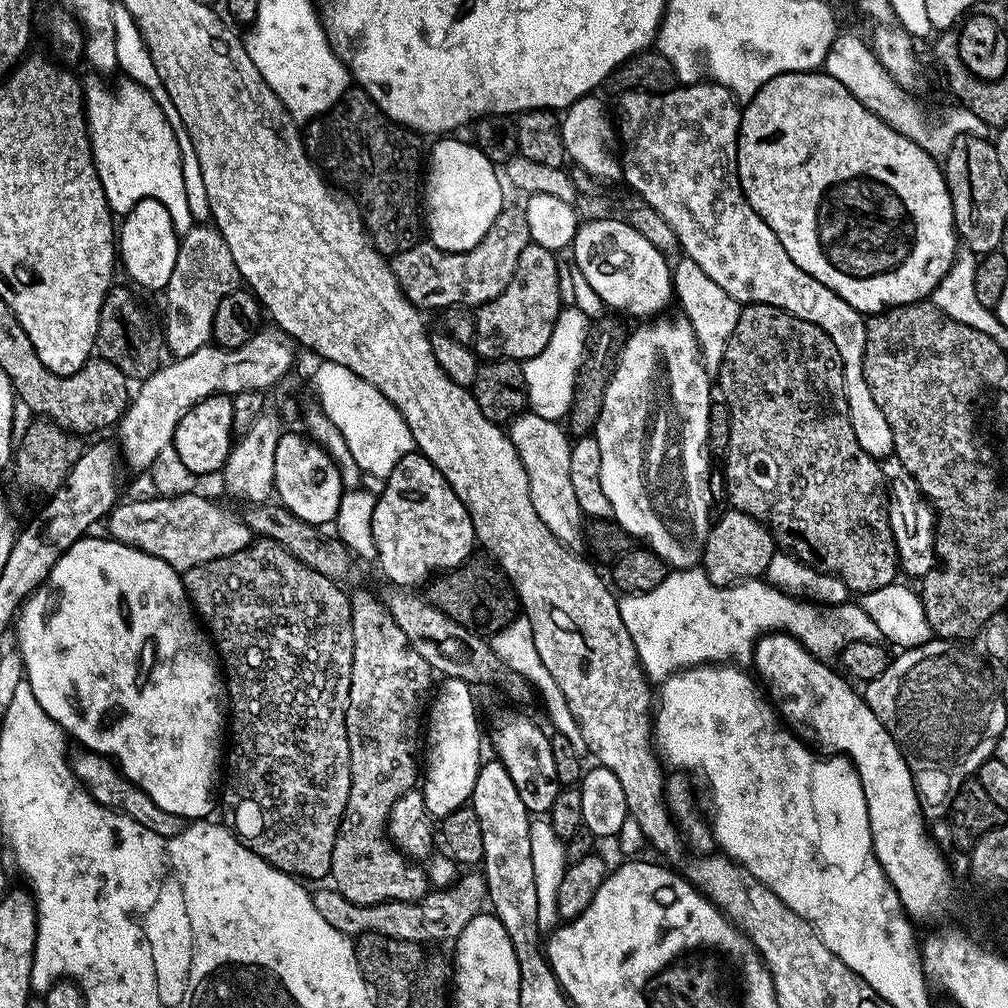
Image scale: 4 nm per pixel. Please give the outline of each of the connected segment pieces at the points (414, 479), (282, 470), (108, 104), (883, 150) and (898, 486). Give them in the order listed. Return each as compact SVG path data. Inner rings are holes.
M419 451L407 452L383 484L384 493L377 495L374 506L373 538L374 546L377 547L375 563L380 564L385 578L392 583L389 585L399 586L404 590L423 585L433 574L457 568L473 555L472 544L474 548L477 538L466 506L460 501L458 494L454 494L450 482L446 482L440 471L425 456L421 456Z
M285 431L278 442L278 450L274 454L275 495L279 503L302 518L302 522L317 526L331 525L338 514L340 499L346 491L339 468L328 456L327 450L307 435L299 434Z
M127 78L121 81L113 92L100 84L92 84L87 85L84 94L92 161L96 163L108 204L113 213L125 214L143 199L157 199L170 212L176 231L189 232L194 221L190 206L186 206L186 182L182 178L177 129L149 89Z
M823 70L814 72L787 72L770 78L754 94L751 100L743 105L740 114L740 133L736 139L736 173L744 191L744 197L750 206L774 230L778 242L782 242L782 250L790 254L794 266L798 266L810 278L822 282L834 294L843 298L851 308L861 314L875 314L885 308L897 308L903 304L919 304L931 297L932 291L937 288L938 282L944 281L944 276L950 266L956 261L958 251L958 237L956 234L956 219L952 213L952 203L948 193L948 184L937 157L926 150L922 150L910 138L898 134L882 118L875 116L842 82L829 76Z
M895 455L883 461L886 491L888 493L888 521L896 547L896 559L901 573L923 578L936 567L936 514L931 504L925 500L916 484L916 479L900 464Z

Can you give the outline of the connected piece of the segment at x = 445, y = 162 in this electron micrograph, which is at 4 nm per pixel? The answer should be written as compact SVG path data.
M440 138L432 148L432 153L426 156L426 179L422 184L422 212L426 217L426 236L438 250L447 252L468 252L494 226L494 218L505 208L504 188L501 173L496 173L497 165L489 160L487 154L475 143L456 138Z

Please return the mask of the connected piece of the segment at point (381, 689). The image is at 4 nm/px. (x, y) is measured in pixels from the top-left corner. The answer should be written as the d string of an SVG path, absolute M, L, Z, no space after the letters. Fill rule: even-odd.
M352 592L350 596L352 602L352 629L354 630L354 666L352 667L352 677L350 678L350 694L348 695L348 709L346 710L346 734L350 742L350 766L352 767L352 785L350 786L350 798L346 802L346 810L342 822L338 826L338 834L334 838L334 850L332 851L332 871L330 873L331 887L355 904L381 904L391 900L401 900L402 902L421 901L430 891L430 881L428 873L419 863L413 862L399 848L393 846L389 841L388 815L391 808L406 793L415 789L418 784L418 760L416 755L422 752L422 721L426 716L426 705L430 700L430 693L434 688L434 673L431 666L410 646L406 634L402 634L402 629L396 625L390 610L384 605L383 599L372 592Z

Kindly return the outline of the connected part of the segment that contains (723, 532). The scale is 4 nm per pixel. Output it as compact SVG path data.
M728 510L720 521L708 530L708 540L704 544L704 573L715 584L738 584L742 580L760 578L767 573L770 558L778 551L772 533L750 514Z

